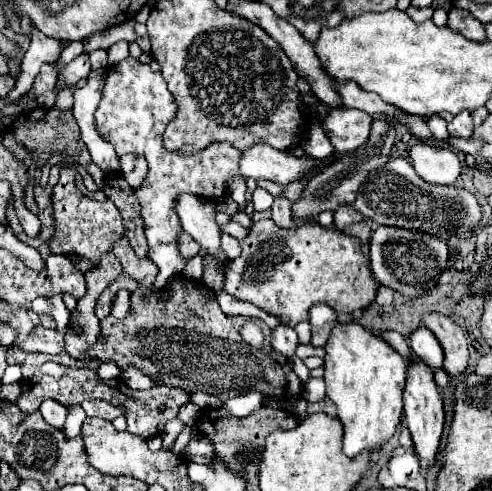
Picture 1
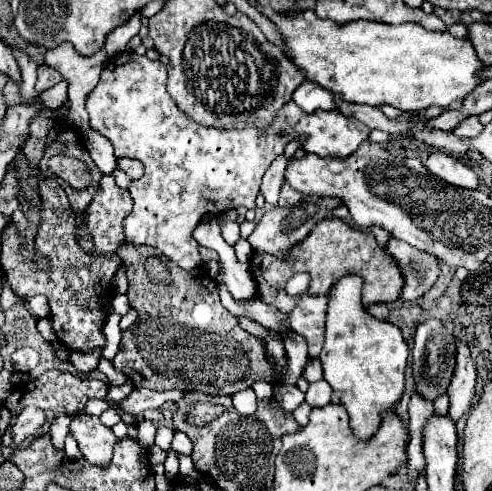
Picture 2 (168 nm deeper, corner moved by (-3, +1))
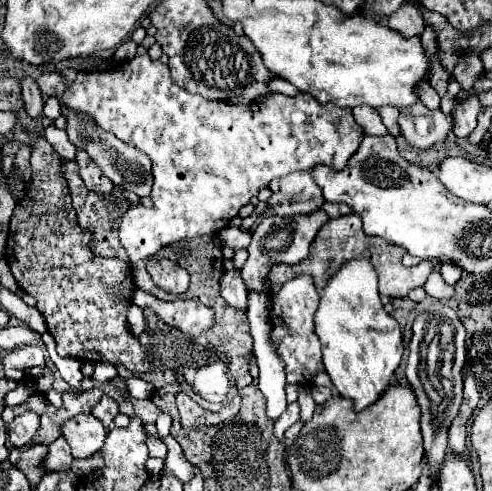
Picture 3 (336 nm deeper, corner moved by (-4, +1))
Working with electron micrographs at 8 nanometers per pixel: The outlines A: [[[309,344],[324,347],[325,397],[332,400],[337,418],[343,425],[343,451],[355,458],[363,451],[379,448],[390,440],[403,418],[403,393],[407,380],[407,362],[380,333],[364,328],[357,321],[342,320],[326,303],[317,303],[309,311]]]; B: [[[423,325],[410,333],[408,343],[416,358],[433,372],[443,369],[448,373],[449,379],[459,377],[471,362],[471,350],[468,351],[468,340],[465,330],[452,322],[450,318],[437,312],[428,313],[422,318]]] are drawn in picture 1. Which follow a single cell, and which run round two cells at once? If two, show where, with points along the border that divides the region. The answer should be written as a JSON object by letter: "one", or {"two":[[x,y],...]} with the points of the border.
{"A":{"two":[[340,319],[330,328],[323,346]]},"B":{"two":[[422,325],[435,336],[442,348],[444,354],[443,368]]}}

